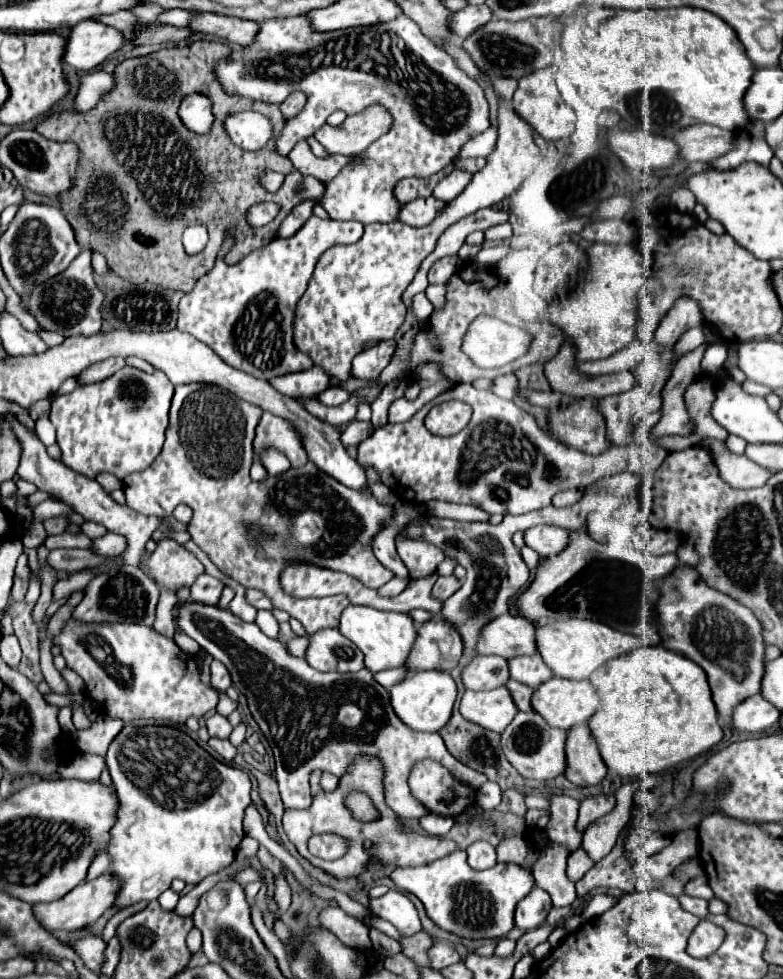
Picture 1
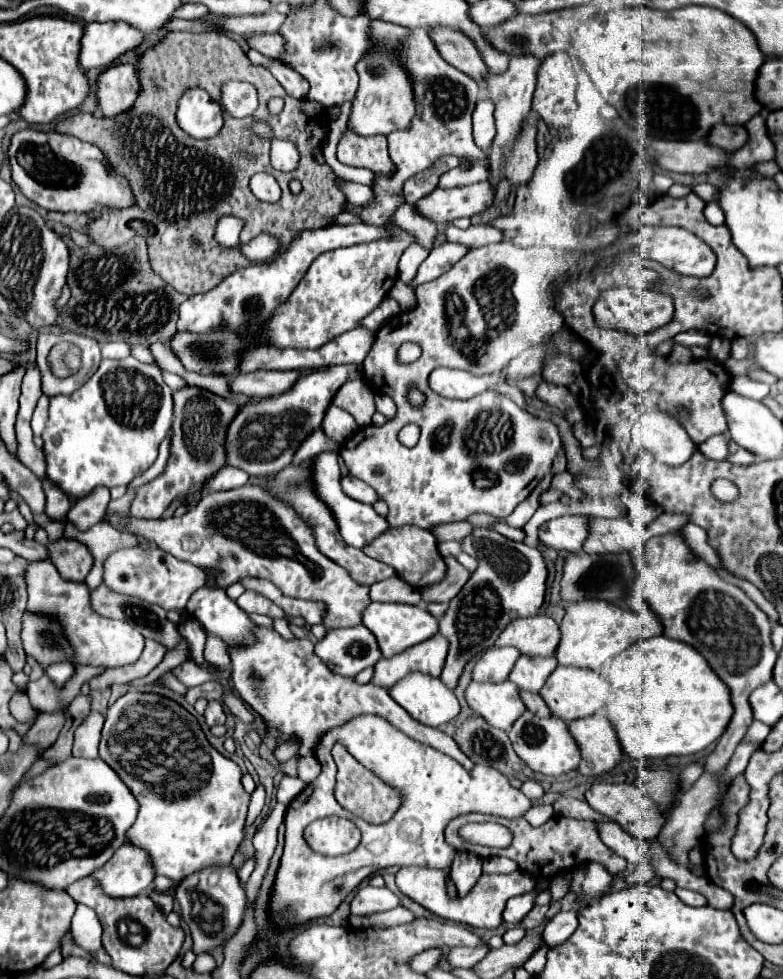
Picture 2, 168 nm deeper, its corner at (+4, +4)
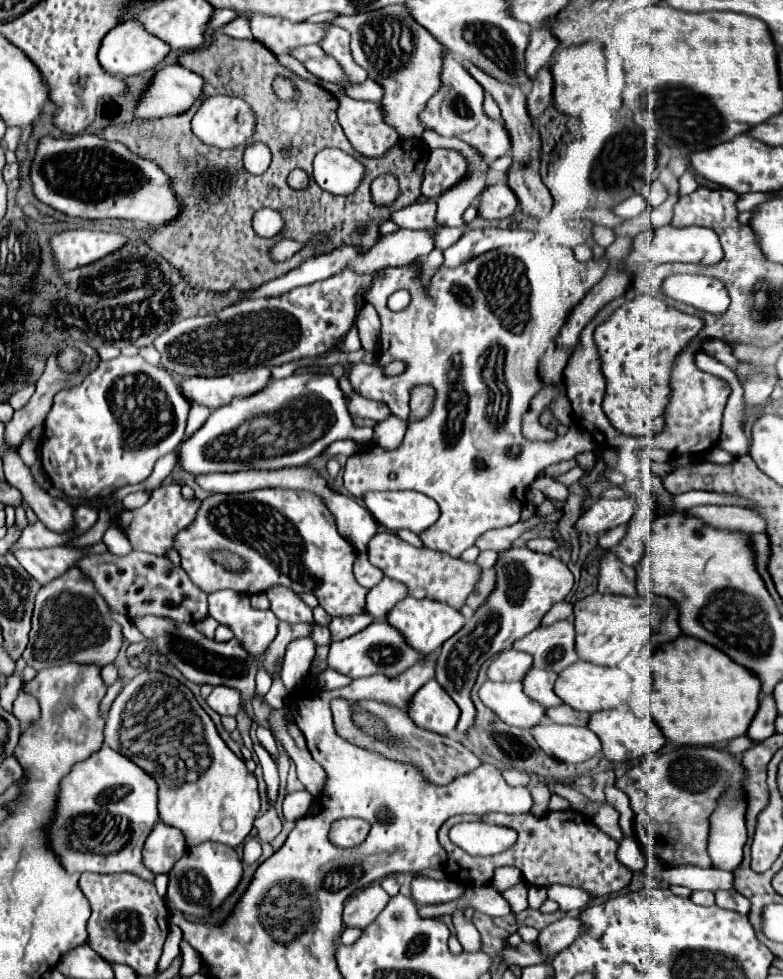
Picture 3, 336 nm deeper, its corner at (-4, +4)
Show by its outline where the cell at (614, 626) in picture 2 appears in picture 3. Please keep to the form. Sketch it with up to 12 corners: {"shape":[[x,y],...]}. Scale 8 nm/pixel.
{"shape":[[668,598],[574,602],[576,652],[618,666],[682,634]]}

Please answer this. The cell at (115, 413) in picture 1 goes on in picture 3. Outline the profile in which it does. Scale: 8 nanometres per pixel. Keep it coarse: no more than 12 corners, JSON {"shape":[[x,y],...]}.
{"shape":[[100,362],[54,396],[40,444],[54,488],[140,484],[182,442],[164,368]]}

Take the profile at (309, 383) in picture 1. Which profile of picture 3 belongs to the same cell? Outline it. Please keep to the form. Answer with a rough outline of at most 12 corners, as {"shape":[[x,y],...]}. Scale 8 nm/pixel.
{"shape":[[268,368],[182,380],[188,400],[216,410],[268,384]]}

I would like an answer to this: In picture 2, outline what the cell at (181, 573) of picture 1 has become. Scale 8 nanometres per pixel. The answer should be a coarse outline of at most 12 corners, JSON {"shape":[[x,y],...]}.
{"shape":[[160,548],[116,550],[104,582],[184,610],[210,574]]}

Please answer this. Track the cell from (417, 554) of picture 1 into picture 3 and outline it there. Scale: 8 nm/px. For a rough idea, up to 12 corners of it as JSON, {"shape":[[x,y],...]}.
{"shape":[[378,532],[368,560],[408,596],[462,608],[482,574],[474,562]]}

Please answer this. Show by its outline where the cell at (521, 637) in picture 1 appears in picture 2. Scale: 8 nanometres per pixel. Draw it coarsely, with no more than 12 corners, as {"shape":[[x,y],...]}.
{"shape":[[544,614],[512,620],[494,646],[552,656],[558,624]]}

